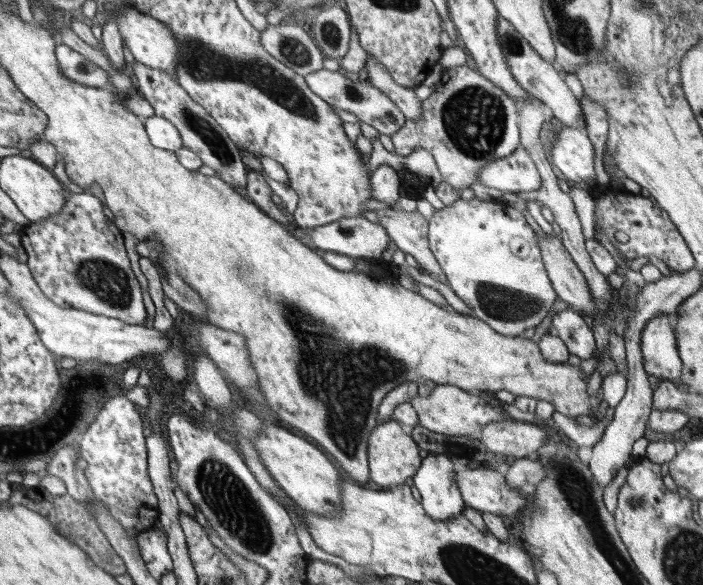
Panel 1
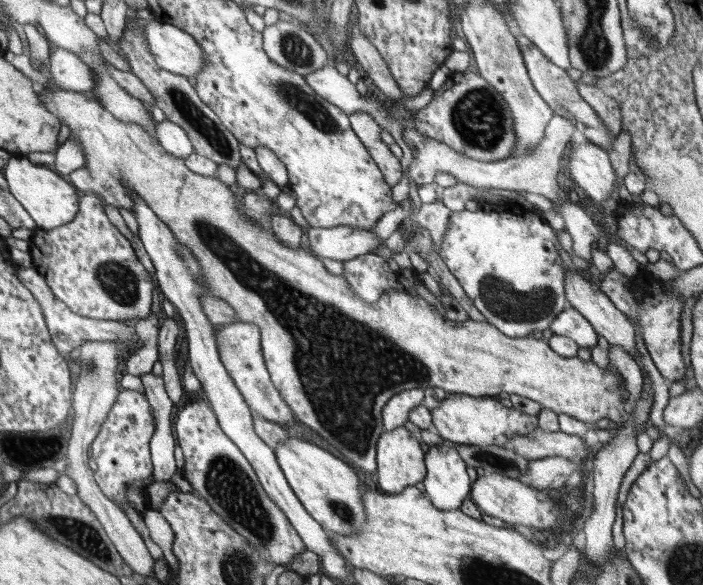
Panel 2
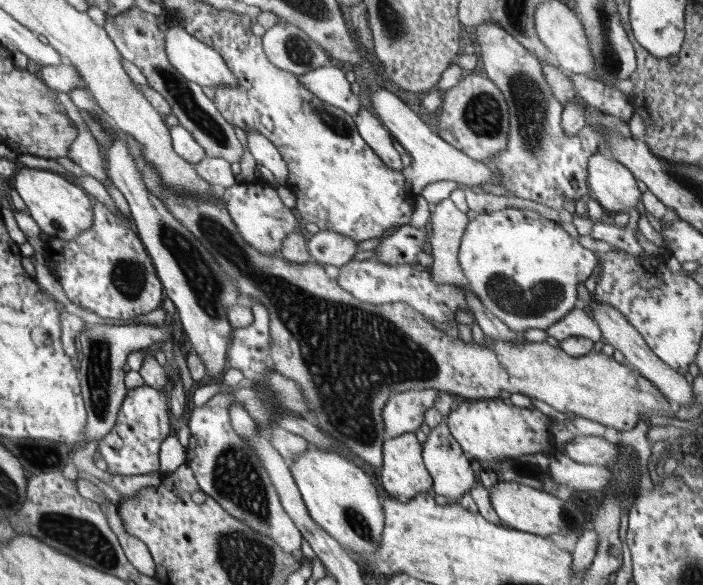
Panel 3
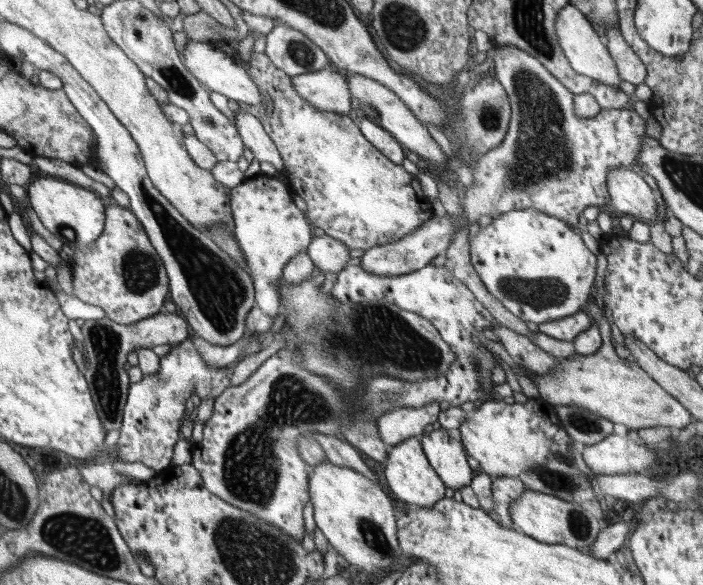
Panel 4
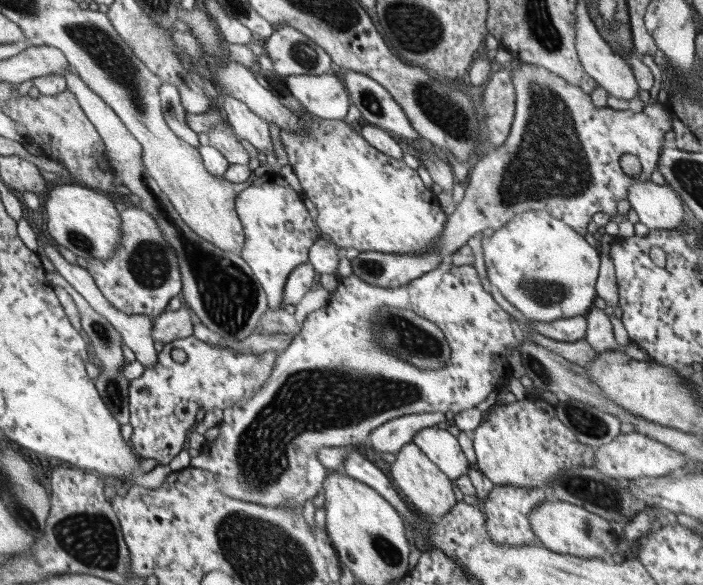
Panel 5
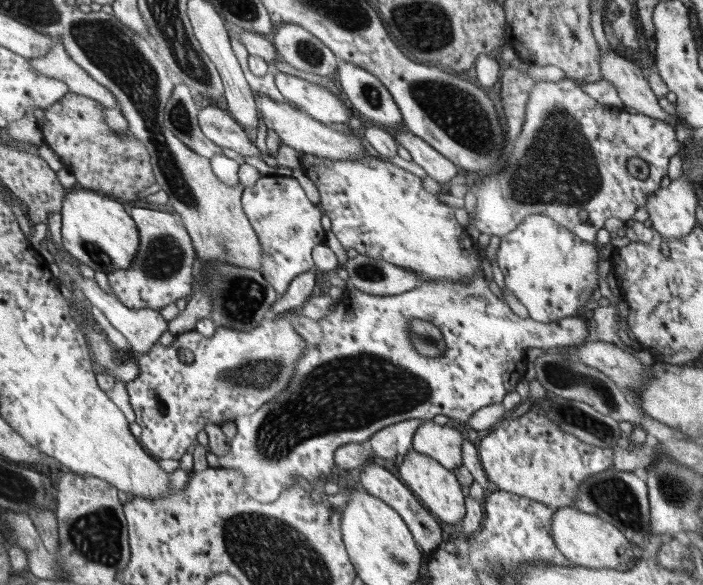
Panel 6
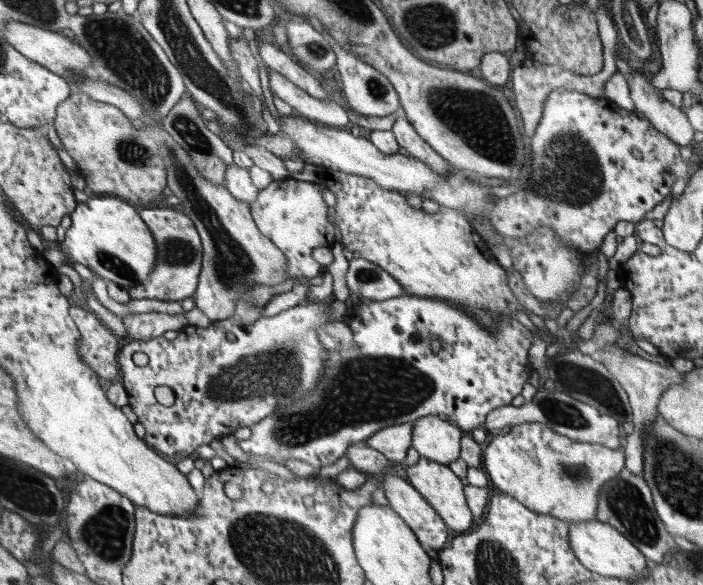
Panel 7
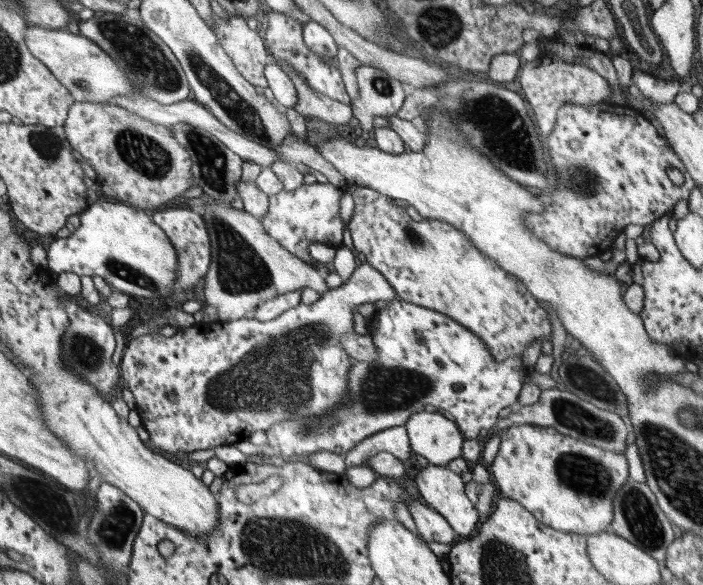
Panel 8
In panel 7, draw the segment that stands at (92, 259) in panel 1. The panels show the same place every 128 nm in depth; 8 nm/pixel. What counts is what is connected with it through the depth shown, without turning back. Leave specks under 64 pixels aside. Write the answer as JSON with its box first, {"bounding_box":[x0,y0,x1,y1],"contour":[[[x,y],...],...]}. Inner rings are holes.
{"bounding_box":[126,208,204,301],"contour":[[[179,208],[172,209],[143,209],[140,210],[141,219],[149,225],[157,241],[157,266],[150,276],[130,288],[126,288],[130,300],[158,299],[163,301],[182,301],[184,298],[196,294],[197,284],[200,282],[201,264],[204,258],[204,245],[197,225],[186,213]]]}

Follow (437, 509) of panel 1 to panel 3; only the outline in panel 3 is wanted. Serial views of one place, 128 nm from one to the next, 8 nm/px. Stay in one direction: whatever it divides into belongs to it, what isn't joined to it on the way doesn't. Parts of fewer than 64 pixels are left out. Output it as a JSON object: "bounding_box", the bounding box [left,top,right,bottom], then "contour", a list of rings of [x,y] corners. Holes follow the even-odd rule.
{"bounding_box":[422,427,476,503],"contour":[[[435,427],[427,437],[422,438],[422,443],[424,444],[425,466],[433,475],[433,489],[438,496],[445,496],[449,503],[454,503],[456,498],[460,500],[468,490],[472,490],[472,486],[476,484],[476,476],[470,468],[470,460],[464,456],[464,452],[460,450],[460,444],[456,442],[455,438],[450,436],[450,440],[448,440],[448,434],[442,436]]]}

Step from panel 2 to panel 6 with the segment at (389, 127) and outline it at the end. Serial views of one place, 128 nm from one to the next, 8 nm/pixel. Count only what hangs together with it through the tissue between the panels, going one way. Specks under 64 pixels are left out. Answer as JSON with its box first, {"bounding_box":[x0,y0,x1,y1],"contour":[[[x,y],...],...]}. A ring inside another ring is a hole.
{"bounding_box":[274,72,348,125],"contour":[[[280,72],[274,73],[275,84],[286,102],[292,102],[314,120],[326,125],[348,122],[346,106],[328,89],[305,79]]]}

